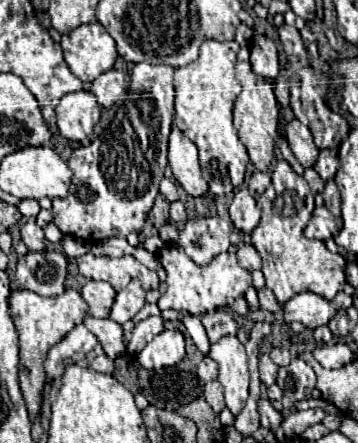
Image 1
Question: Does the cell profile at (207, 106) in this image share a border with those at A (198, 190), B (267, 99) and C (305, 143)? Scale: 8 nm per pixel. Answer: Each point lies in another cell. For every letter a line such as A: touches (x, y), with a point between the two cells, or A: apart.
A: touches (198, 156)
B: touches (233, 107)
C: apart

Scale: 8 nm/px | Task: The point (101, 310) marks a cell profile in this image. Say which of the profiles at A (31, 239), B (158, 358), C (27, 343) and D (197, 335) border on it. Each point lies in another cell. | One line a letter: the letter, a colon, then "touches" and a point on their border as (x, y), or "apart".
A: apart
B: apart
C: touches (84, 301)
D: apart

